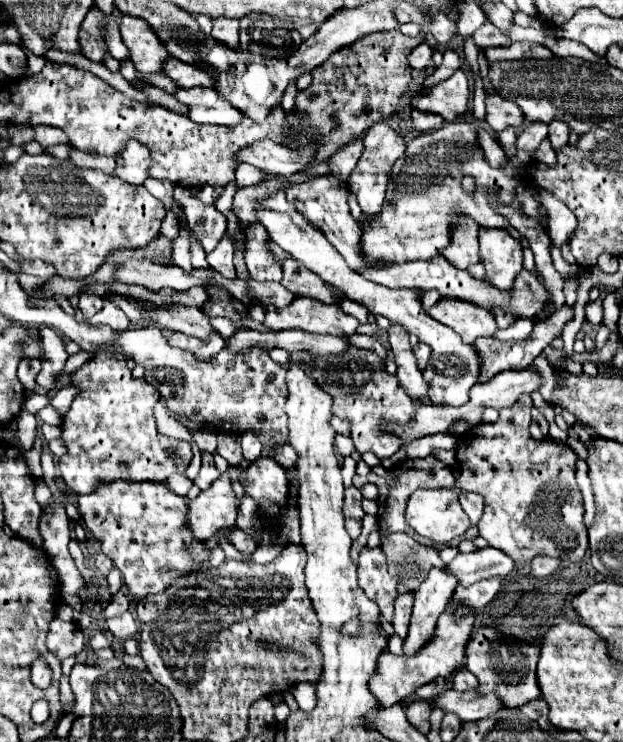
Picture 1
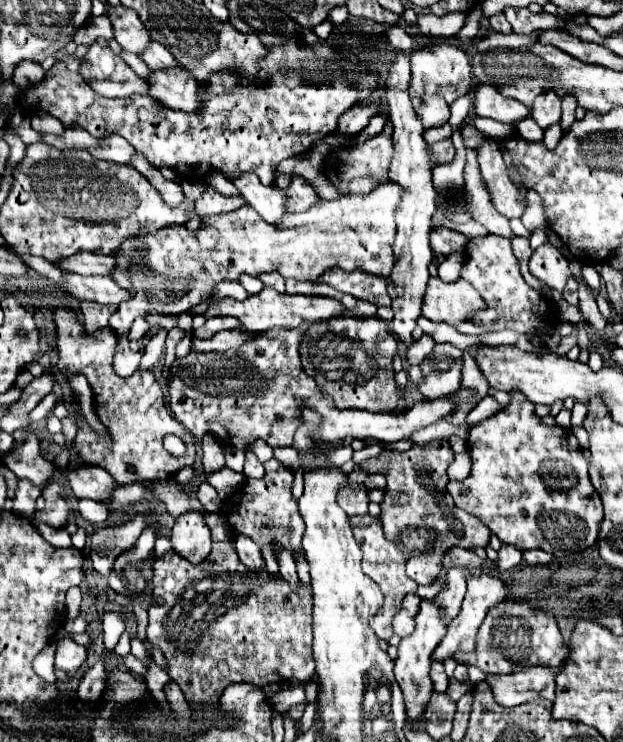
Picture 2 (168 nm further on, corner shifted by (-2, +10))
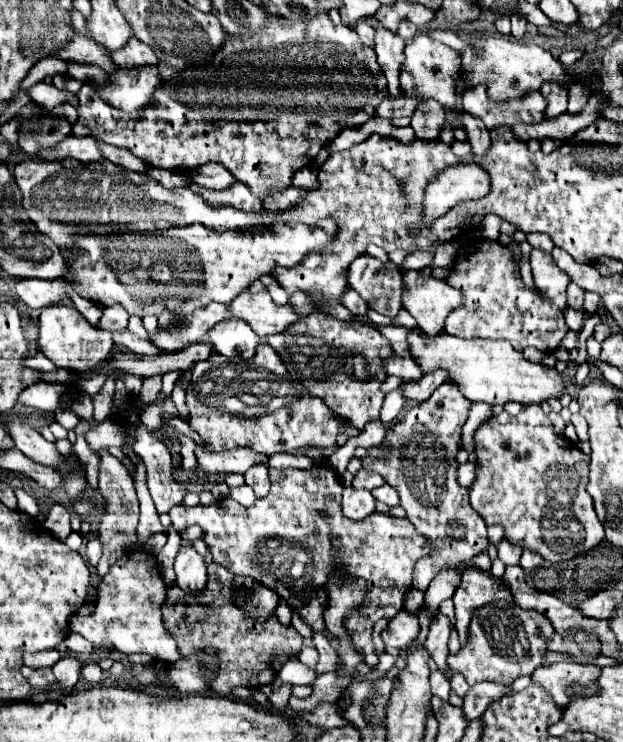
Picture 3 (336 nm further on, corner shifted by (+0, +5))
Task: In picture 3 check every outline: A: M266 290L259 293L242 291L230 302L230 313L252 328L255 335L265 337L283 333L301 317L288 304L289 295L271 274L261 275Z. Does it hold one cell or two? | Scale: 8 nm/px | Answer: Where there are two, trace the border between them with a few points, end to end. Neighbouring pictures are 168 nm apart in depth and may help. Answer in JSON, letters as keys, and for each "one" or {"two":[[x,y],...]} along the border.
{"A":{"two":[[266,289],[270,298],[278,305],[287,304]]}}

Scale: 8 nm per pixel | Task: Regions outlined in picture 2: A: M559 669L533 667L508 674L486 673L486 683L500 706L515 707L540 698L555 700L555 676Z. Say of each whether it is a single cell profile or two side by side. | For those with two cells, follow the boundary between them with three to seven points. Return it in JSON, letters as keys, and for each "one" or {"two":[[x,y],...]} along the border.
{"A":"one"}

